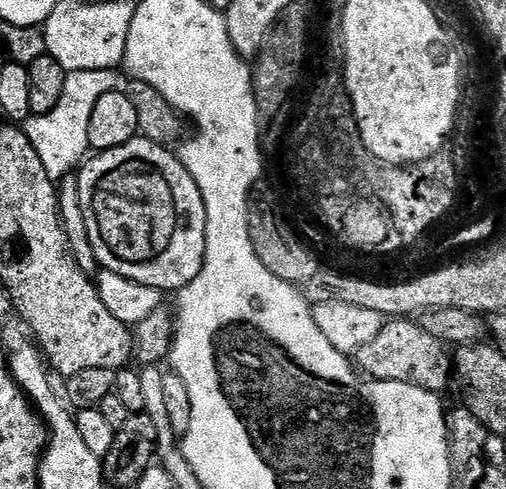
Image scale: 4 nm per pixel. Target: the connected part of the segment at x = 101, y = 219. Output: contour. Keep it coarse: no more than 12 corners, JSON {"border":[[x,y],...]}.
{"border":[[136,138],[77,176],[93,254],[164,294],[201,274],[207,207]]}

